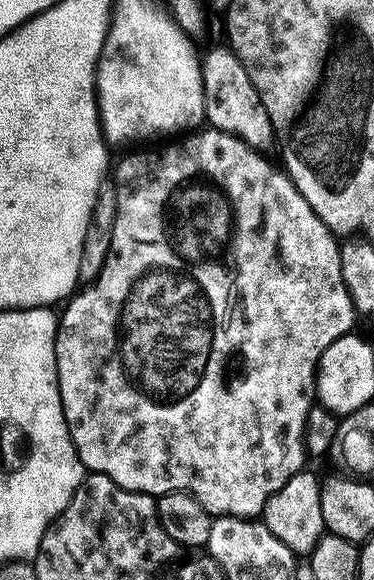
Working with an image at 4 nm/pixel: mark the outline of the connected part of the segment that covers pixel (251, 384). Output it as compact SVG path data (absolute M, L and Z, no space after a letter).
M207 127L207 128L206 128L206 129L205 129L205 131L206 131L206 132L202 132L202 131L203 131L203 130L198 130L198 131L195 131L195 132L194 132L194 133L193 133L193 134L186 134L186 135L183 135L183 136L182 136L182 137L181 137L181 138L178 138L178 139L175 139L175 140L174 140L174 141L173 141L173 142L170 142L170 143L174 143L174 142L175 142L175 144L170 144L170 145L168 145L168 146L167 146L167 148L162 148L162 149L160 149L160 150L159 150L159 152L134 152L134 153L132 153L132 154L131 154L131 156L126 156L126 157L124 157L124 158L123 158L123 160L122 160L122 161L120 161L120 162L119 162L119 164L118 164L118 169L116 169L116 170L115 170L115 172L114 172L114 184L115 184L115 186L114 186L114 185L113 185L113 188L112 188L112 191L113 191L113 193L114 193L114 197L115 197L115 198L116 198L116 218L115 218L115 219L114 219L114 225L113 225L113 226L112 226L112 242L111 242L111 243L110 243L110 249L109 249L109 250L108 250L108 254L107 254L107 255L106 255L106 261L105 261L105 262L104 262L104 266L103 266L103 267L102 267L102 269L101 269L101 270L100 270L100 274L99 274L99 275L98 275L98 279L97 279L97 280L95 280L95 281L93 281L93 283L91 283L91 284L90 284L90 285L89 285L89 286L86 286L86 287L83 287L83 288L82 288L82 289L81 289L81 291L79 291L79 292L78 292L78 293L77 293L77 294L74 294L74 295L71 295L71 296L70 296L70 297L69 297L69 300L68 300L68 303L67 303L67 304L66 304L66 305L65 305L65 307L66 307L66 306L67 306L67 308L66 308L66 309L64 309L64 310L63 310L63 309L61 309L61 312L60 312L60 319L59 319L59 322L58 322L58 333L57 333L57 334L56 334L56 370L57 370L57 371L58 371L58 385L59 385L59 386L60 386L60 398L61 398L61 399L62 399L62 405L63 405L63 406L64 406L64 418L65 418L65 419L66 419L66 421L67 421L67 422L68 422L68 430L69 430L69 431L70 431L70 437L71 437L71 438L72 438L72 442L73 442L73 443L74 443L74 445L75 445L75 446L76 446L76 454L77 454L77 455L78 455L78 457L79 457L79 458L80 458L80 462L81 462L81 463L82 463L82 465L84 465L84 466L85 466L85 468L86 468L86 470L87 470L87 473L91 473L91 472L102 472L102 473L104 473L104 474L105 474L105 476L107 476L107 477L108 477L108 478L112 478L112 482L116 482L116 483L117 483L117 484L119 484L119 485L120 485L120 486L121 486L121 488L123 488L123 489L124 489L124 490L128 490L128 491L129 491L129 492L143 492L143 493L144 493L144 494L148 494L148 495L149 495L149 496L153 496L153 497L155 497L155 498L157 498L157 497L159 497L159 496L163 496L163 495L164 495L164 494L168 494L168 493L169 493L169 492L189 492L189 493L190 493L190 495L192 495L192 496L194 496L194 497L195 497L195 498L196 498L196 502L200 502L200 506L204 506L204 510L205 510L205 511L206 511L206 512L209 512L209 513L210 513L210 515L211 515L211 517L214 517L214 518L217 518L217 517L220 517L220 516L240 516L240 517L243 517L243 518L258 518L258 517L261 517L261 514L262 514L262 511L263 511L263 510L264 510L264 506L265 506L265 505L266 505L266 503L267 503L267 502L268 502L268 498L272 498L272 494L276 494L276 490L280 490L280 486L284 486L284 482L288 482L288 478L292 478L292 477L293 477L293 476L294 476L294 475L296 475L296 474L297 474L297 472L301 472L301 471L303 471L303 468L304 468L304 464L302 464L302 459L304 459L304 458L305 458L305 459L307 459L307 456L308 456L308 453L307 453L307 451L306 451L306 449L305 449L305 447L304 447L304 437L305 437L305 434L306 434L306 419L307 419L307 418L308 418L308 410L309 410L309 409L310 409L310 408L312 408L312 407L315 407L315 404L316 404L316 377L317 377L317 374L318 374L318 363L319 363L319 362L320 362L320 358L321 358L321 357L322 357L322 355L323 355L323 354L324 354L324 350L328 350L328 346L332 346L332 342L336 342L336 338L340 338L340 337L341 337L341 336L344 336L344 335L347 335L347 333L349 333L349 332L350 332L350 331L351 331L351 329L353 329L353 328L350 328L350 327L352 327L352 326L353 326L353 324L354 324L354 319L356 319L356 313L355 313L355 311L354 311L354 303L353 303L353 302L352 302L352 298L351 298L351 297L350 297L350 295L349 295L349 294L348 294L348 290L347 290L347 289L346 289L346 287L345 287L345 286L344 286L344 274L343 274L343 273L342 273L342 267L341 267L341 266L340 266L340 254L339 254L339 253L338 253L338 250L339 250L339 247L340 247L340 244L339 244L339 241L338 241L338 240L337 240L337 239L336 239L336 236L335 236L335 233L333 233L333 232L331 232L331 230L330 230L330 227L328 227L328 226L327 226L327 225L326 225L326 224L325 224L325 223L324 223L324 222L323 222L323 221L322 221L322 219L320 219L320 218L319 218L319 216L318 216L318 215L316 215L316 214L315 214L315 212L314 212L314 211L313 211L313 210L312 210L312 206L308 206L308 202L307 202L307 201L306 201L306 200L305 200L305 198L303 198L303 197L302 197L302 196L301 196L301 194L300 194L300 193L299 193L299 192L298 192L298 188L297 188L297 187L296 187L296 186L295 186L295 185L294 185L294 184L293 184L293 182L292 182L292 181L291 181L291 180L290 180L290 178L289 178L289 176L287 176L287 175L285 175L285 174L283 174L283 173L282 173L282 172L281 172L281 171L279 171L279 169L278 169L278 172L279 172L279 173L278 173L278 172L277 172L277 170L276 170L276 169L274 169L274 168L273 168L273 166L272 166L272 165L270 165L270 164L269 164L269 162L268 162L268 161L266 161L266 160L265 160L265 158L264 158L264 157L262 157L262 155L263 155L263 153L262 153L262 152L261 152L261 151L259 151L259 149L257 149L257 148L249 148L249 146L248 146L248 145L246 145L246 143L245 143L245 142L244 142L244 141L242 141L242 140L241 140L241 139L240 139L240 137L239 137L239 136L233 136L233 135L232 135L232 134L228 134L228 133L227 133L227 132L219 132L219 131L218 131L218 129L216 129L216 128L211 128L211 127Z

